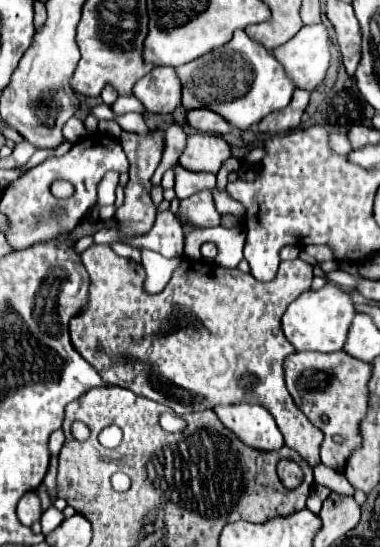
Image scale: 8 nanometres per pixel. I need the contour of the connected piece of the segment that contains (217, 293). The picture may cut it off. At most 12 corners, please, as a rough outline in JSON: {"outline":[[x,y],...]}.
{"outline":[[92,244],[70,338],[104,384],[186,412],[266,406],[321,463],[284,384],[280,318],[312,266],[272,282]]}

